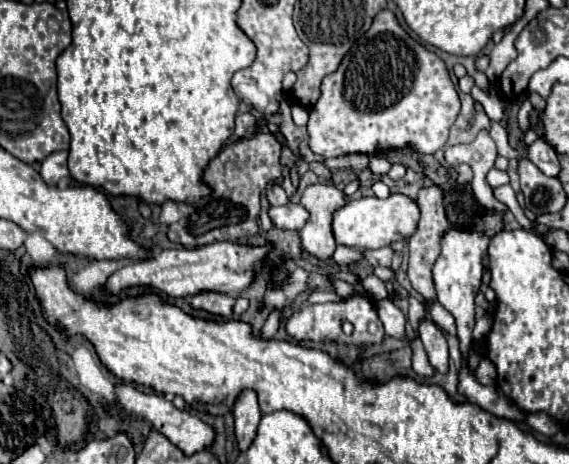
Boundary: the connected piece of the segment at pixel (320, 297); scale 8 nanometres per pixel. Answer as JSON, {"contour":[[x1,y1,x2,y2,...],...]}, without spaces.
{"contour":[[312,291,308,301,310,303,328,303,328,301,340,301,340,297,332,291]]}

